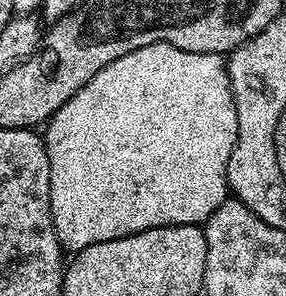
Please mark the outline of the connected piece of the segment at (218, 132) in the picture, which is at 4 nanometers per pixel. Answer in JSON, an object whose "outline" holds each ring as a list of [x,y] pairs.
{"outline":[[[164,41],[146,45],[137,51],[129,51],[125,55],[121,55],[121,59],[109,63],[109,67],[97,71],[97,75],[93,75],[93,79],[89,79],[89,83],[85,83],[85,87],[81,87],[81,91],[74,93],[73,96],[71,96],[71,98],[69,98],[68,101],[52,115],[51,120],[46,122],[45,130],[46,129],[45,144],[47,146],[47,154],[49,155],[49,175],[51,176],[51,214],[53,215],[55,233],[59,236],[60,246],[62,246],[64,250],[78,251],[85,247],[89,247],[93,243],[105,243],[109,239],[125,239],[129,235],[137,235],[141,231],[149,231],[153,227],[165,227],[166,225],[202,226],[209,219],[209,215],[213,215],[213,211],[217,211],[217,207],[221,207],[221,203],[228,200],[227,168],[229,167],[229,159],[233,155],[233,147],[237,143],[237,111],[235,110],[235,100],[231,94],[231,84],[229,83],[227,62],[224,54],[181,51],[181,47],[173,47]]]}

